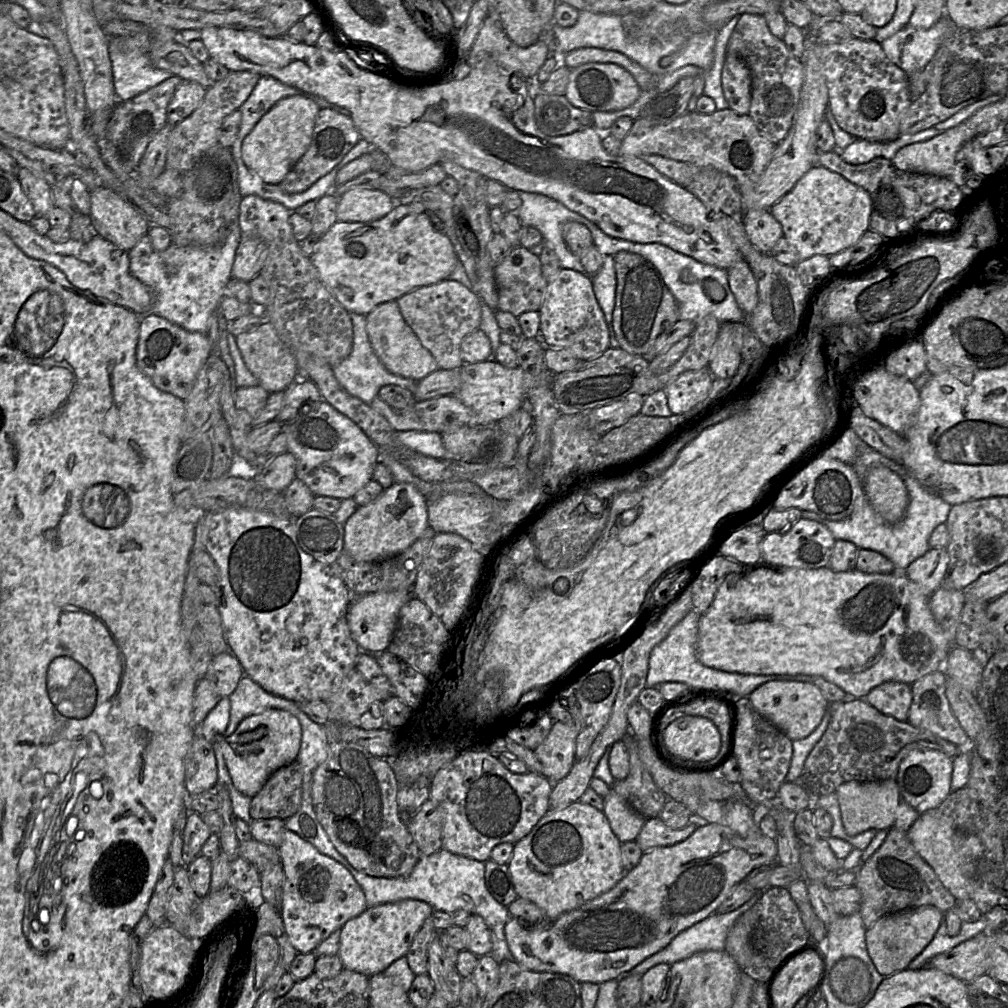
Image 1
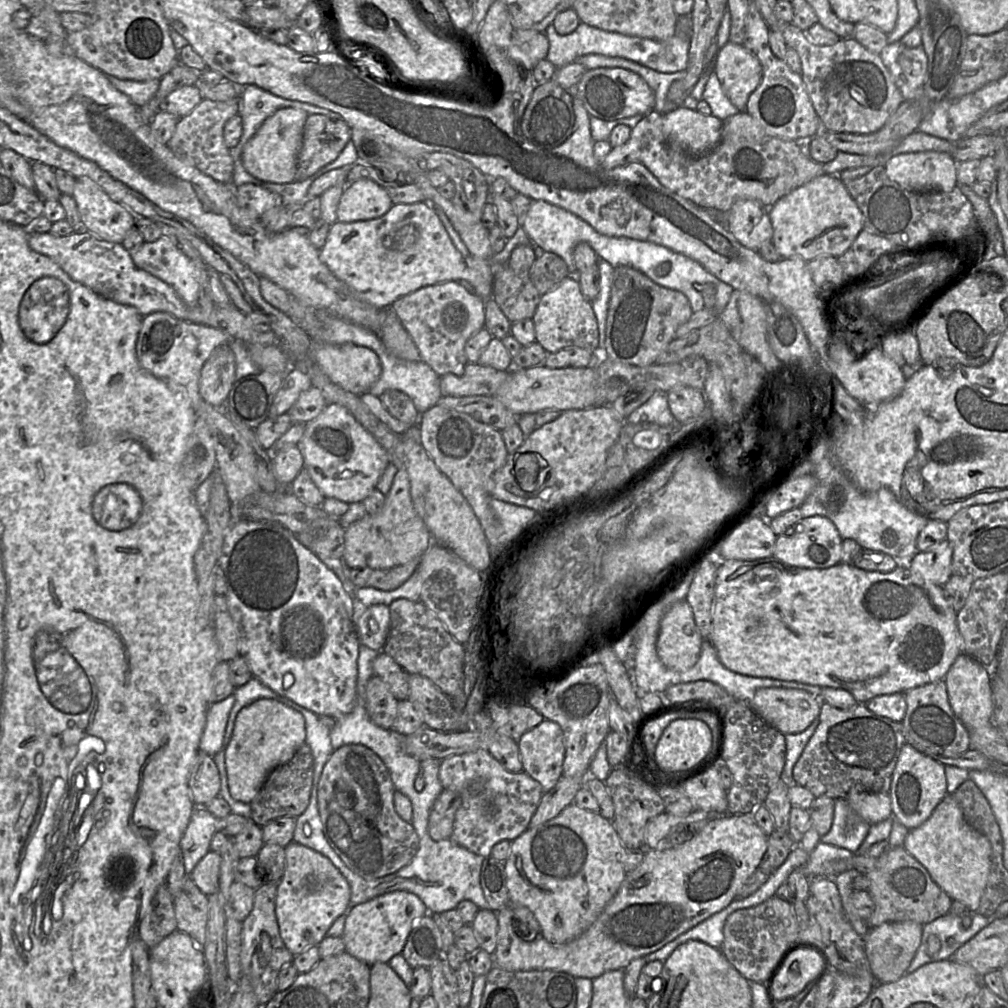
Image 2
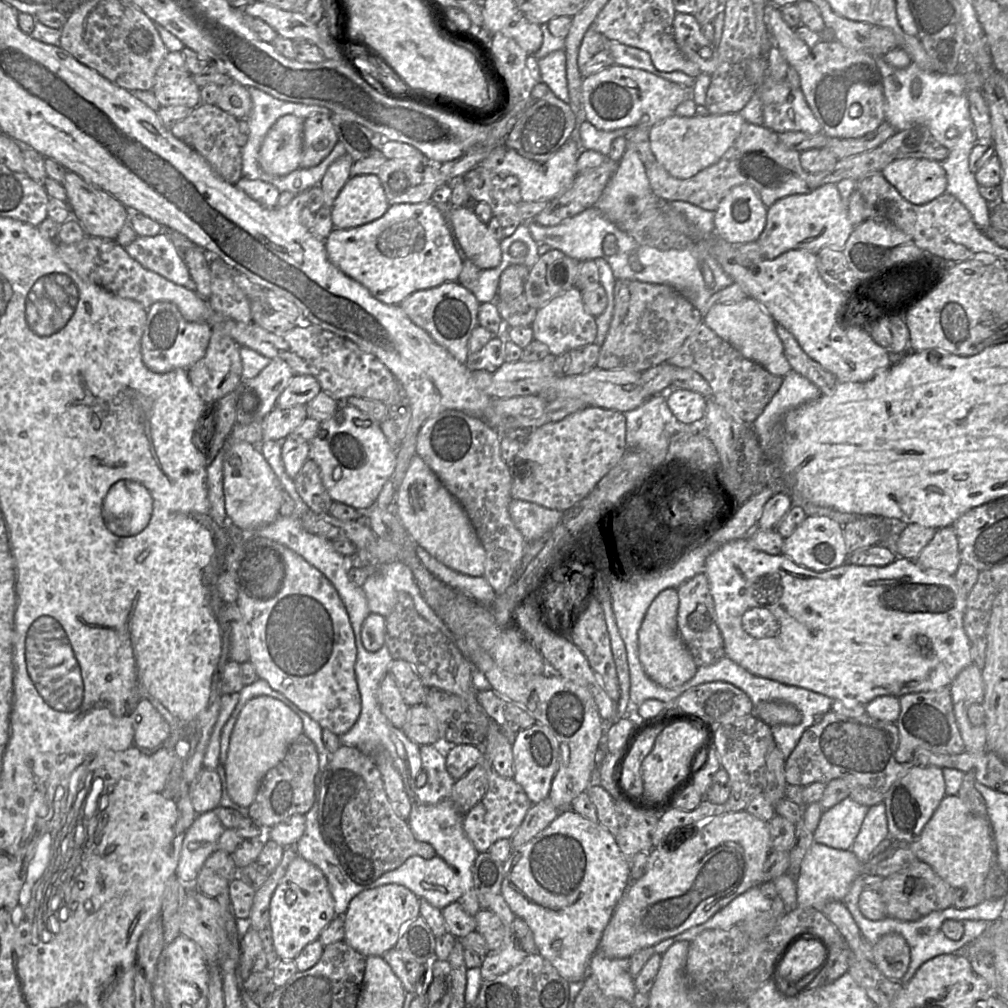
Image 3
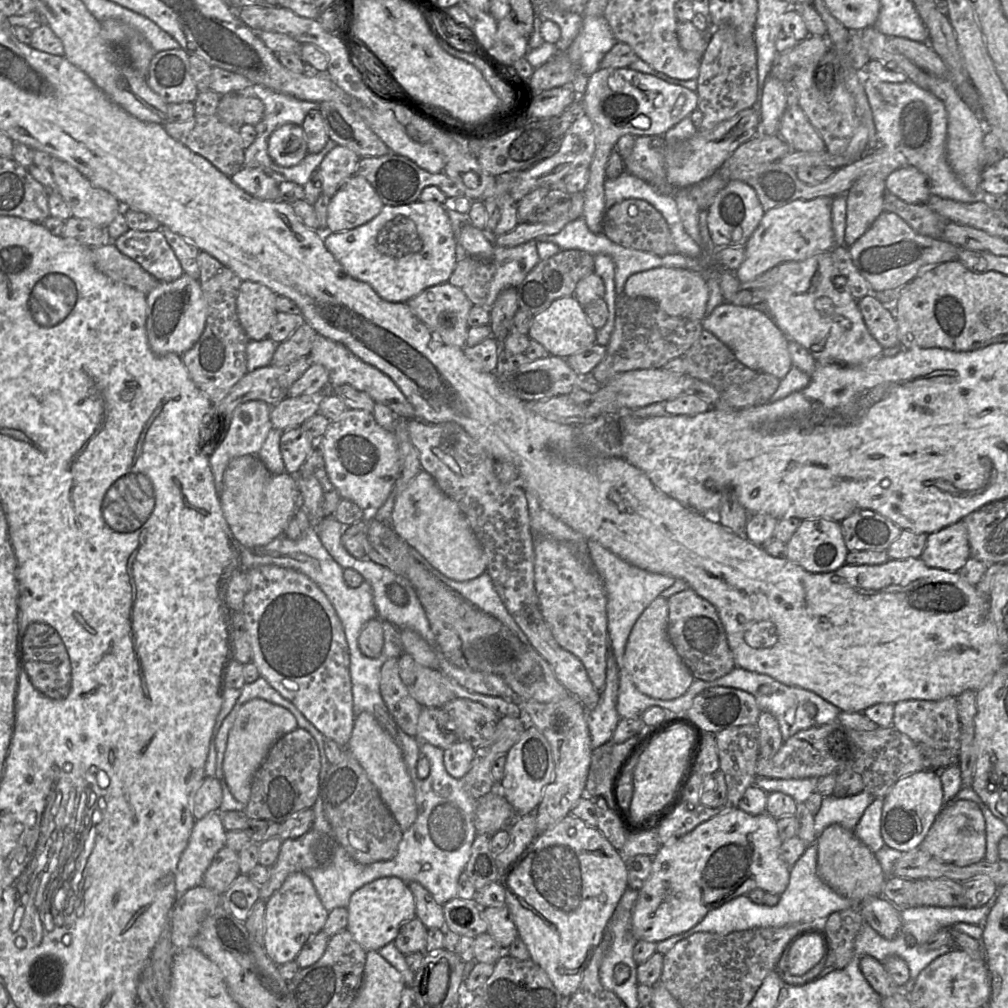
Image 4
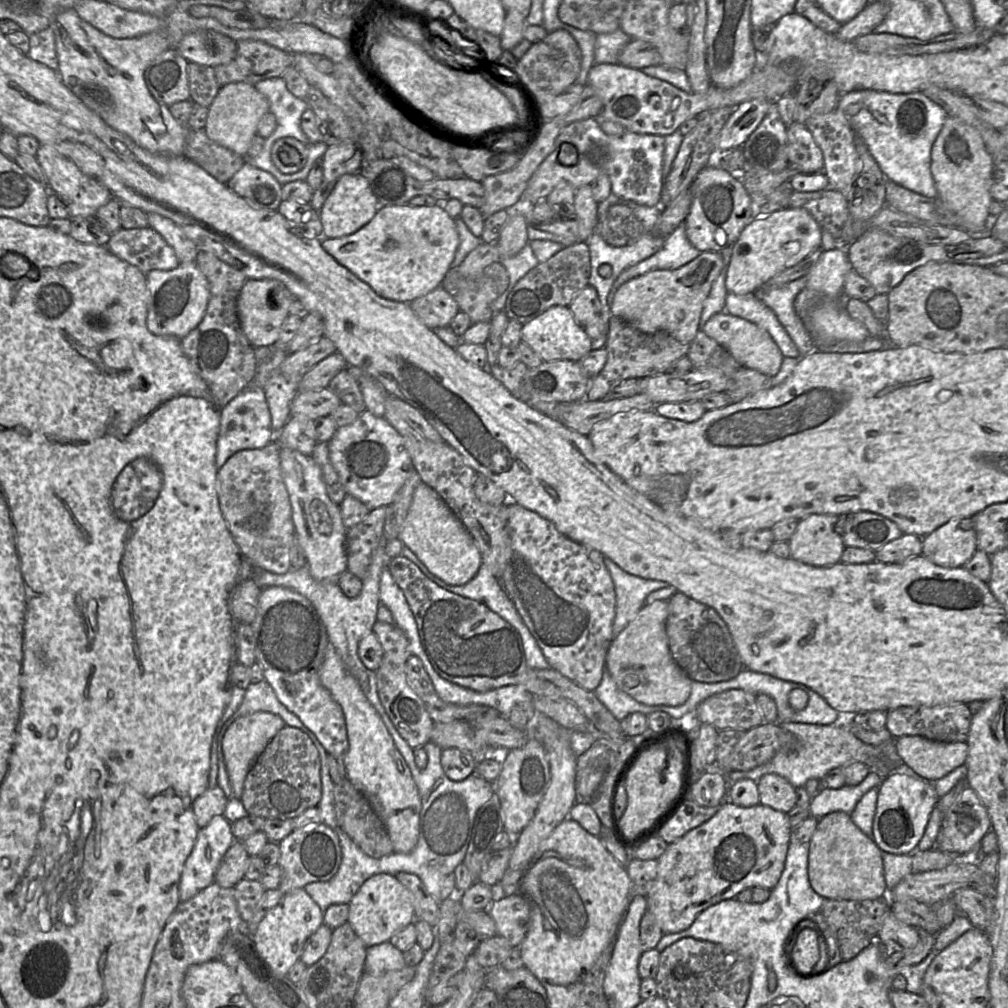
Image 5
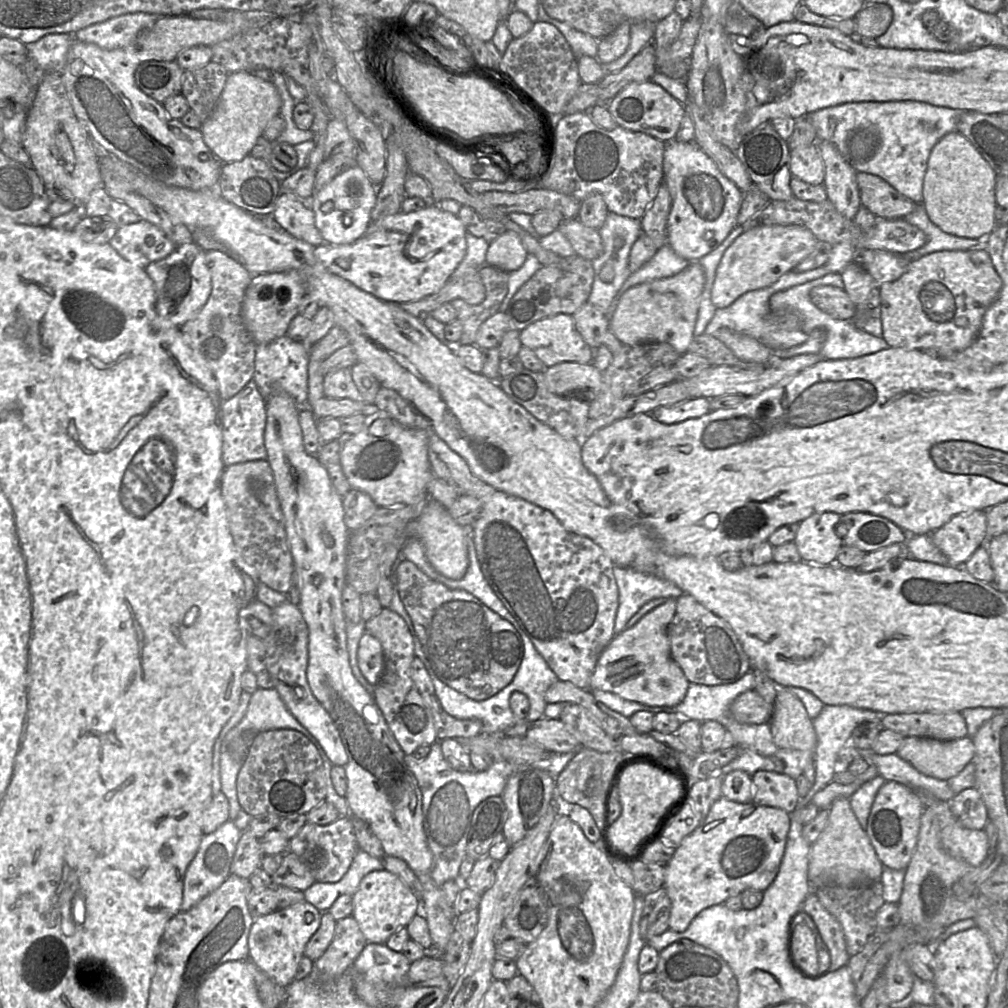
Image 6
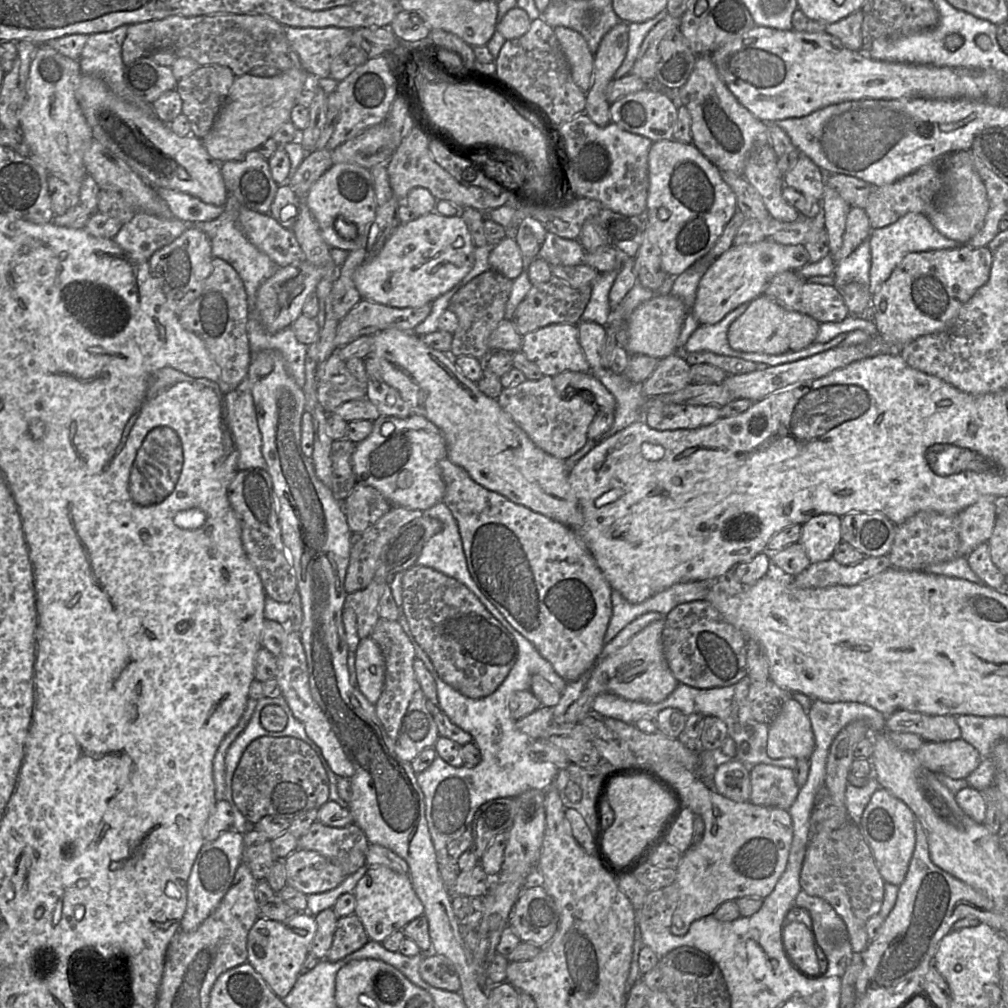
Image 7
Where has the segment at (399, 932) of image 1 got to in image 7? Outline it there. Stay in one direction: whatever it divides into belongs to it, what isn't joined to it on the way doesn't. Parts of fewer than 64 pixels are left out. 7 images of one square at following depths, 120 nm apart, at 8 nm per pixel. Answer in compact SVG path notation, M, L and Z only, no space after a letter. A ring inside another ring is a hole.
M385 866L368 867L353 892L356 899L355 913L370 941L382 943L409 922L424 915L424 906L416 895L409 875L403 875Z

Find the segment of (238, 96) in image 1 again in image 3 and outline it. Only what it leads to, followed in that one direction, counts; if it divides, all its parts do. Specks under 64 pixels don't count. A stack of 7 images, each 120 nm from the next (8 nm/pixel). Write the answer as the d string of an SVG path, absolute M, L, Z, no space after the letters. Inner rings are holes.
M200 103L187 117L174 124L171 134L199 153L212 170L226 182L236 185L242 176L242 152L236 142L238 120L218 106Z

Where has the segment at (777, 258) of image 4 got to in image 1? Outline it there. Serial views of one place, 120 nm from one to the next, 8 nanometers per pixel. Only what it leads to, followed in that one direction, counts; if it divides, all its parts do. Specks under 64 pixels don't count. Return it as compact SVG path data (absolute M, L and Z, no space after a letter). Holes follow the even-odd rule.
M815 165L769 209L769 212L781 224L783 237L795 248L799 259L805 260L815 255L830 257L854 245L869 229L871 208L871 197L865 189L836 172Z

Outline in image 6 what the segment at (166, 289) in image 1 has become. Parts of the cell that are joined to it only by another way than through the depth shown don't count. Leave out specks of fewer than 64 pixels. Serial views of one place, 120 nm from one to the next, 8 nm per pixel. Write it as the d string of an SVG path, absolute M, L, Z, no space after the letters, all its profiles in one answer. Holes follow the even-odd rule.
M143 219L119 227L109 243L123 258L142 268L177 248L159 227Z

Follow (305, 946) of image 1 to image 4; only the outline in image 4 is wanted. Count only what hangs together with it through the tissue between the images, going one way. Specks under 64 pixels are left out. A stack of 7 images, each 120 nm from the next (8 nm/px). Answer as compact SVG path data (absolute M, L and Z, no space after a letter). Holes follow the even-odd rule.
M305 872L291 873L280 889L266 901L264 949L268 957L278 966L294 961L306 942L323 930L328 914L307 874Z

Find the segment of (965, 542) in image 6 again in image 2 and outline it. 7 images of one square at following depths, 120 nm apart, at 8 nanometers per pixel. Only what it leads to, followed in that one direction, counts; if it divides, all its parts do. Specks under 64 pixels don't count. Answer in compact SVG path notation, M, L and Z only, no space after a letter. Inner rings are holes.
M945 539L926 551L918 551L909 561L909 568L924 580L943 586L952 575L952 555L952 546Z

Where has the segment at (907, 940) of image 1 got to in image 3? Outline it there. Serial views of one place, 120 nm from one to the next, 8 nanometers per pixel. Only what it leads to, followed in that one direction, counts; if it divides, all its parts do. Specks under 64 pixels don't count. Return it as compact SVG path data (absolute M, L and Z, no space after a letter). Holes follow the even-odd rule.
M898 933L882 936L872 946L874 964L885 977L893 981L900 981L907 972L911 952L906 939Z

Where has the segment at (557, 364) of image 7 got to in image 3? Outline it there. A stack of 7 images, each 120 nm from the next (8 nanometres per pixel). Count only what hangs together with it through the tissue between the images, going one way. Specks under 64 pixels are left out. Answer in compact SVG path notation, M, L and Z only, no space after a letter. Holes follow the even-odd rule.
M575 286L555 296L538 309L531 327L534 340L545 344L549 348L551 357L592 344L597 336L596 317L587 311L582 300L582 292Z

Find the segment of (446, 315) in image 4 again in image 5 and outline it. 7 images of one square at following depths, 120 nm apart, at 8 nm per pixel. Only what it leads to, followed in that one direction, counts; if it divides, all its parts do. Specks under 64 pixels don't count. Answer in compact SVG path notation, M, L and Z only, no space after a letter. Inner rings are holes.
M442 285L409 304L418 318L430 329L449 326L460 311L455 299Z

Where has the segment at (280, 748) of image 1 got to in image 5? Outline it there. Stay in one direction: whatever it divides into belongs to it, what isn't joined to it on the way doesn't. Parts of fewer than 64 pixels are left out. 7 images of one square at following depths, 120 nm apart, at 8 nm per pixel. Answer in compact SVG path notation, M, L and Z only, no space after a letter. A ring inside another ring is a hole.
M260 711L238 718L227 729L222 738L222 753L235 798L241 799L247 774L268 743L285 726L280 716Z

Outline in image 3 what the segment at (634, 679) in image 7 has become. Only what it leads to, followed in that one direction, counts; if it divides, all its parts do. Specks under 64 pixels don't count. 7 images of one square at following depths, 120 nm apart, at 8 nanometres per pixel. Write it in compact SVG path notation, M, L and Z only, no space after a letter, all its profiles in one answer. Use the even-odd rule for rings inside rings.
M677 589L661 591L649 606L638 631L638 657L646 675L656 684L673 689L691 680L697 672L692 655L677 629Z

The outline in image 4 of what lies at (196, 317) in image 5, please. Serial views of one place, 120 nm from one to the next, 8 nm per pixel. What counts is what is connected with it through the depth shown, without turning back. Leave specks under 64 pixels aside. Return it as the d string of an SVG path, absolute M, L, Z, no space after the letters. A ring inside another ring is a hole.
M185 273L172 282L159 282L147 295L146 331L151 350L157 355L176 353L182 356L192 348L204 331L207 319L207 303L200 285Z

